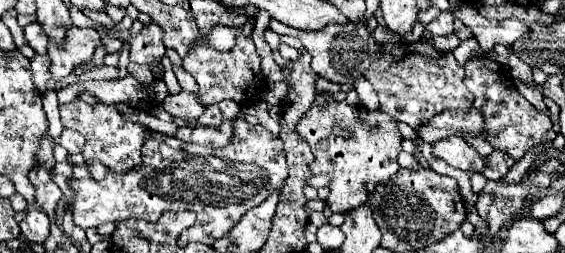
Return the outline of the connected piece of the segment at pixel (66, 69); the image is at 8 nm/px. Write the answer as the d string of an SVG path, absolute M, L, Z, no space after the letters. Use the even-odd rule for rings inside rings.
M70 27L66 31L66 39L62 45L48 43L48 57L52 59L50 83L56 83L60 77L70 75L78 65L90 61L98 45L100 35L92 29L80 29L80 27Z

